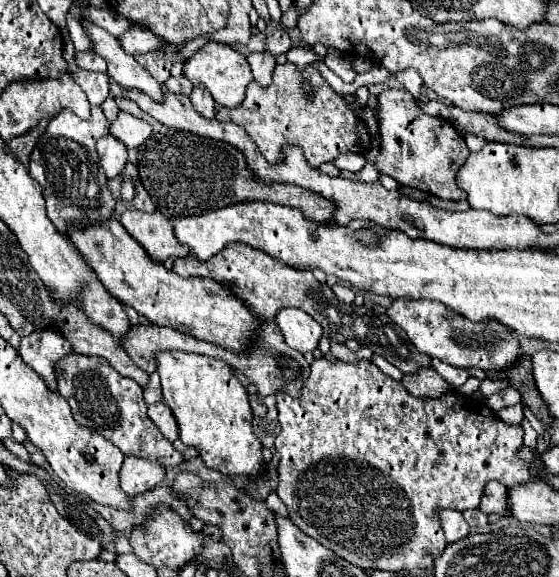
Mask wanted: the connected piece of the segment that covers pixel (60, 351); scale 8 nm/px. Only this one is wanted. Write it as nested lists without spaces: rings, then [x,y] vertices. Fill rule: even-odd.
[[[44,329],[22,337],[18,353],[54,391],[56,389],[54,363],[72,353],[72,349],[70,343],[62,339],[62,335],[56,329]]]

